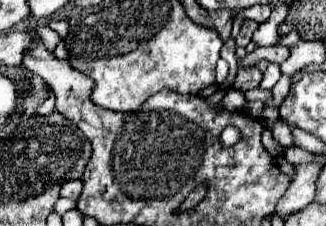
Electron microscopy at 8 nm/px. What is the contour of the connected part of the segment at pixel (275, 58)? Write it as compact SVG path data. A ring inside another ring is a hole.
M270 46L270 48L258 48L256 52L252 52L252 54L248 54L244 60L242 60L242 64L244 66L248 66L248 64L258 64L258 60L262 60L262 58L266 58L266 60L270 60L270 62L284 62L286 60L286 56L284 56L284 46Z

